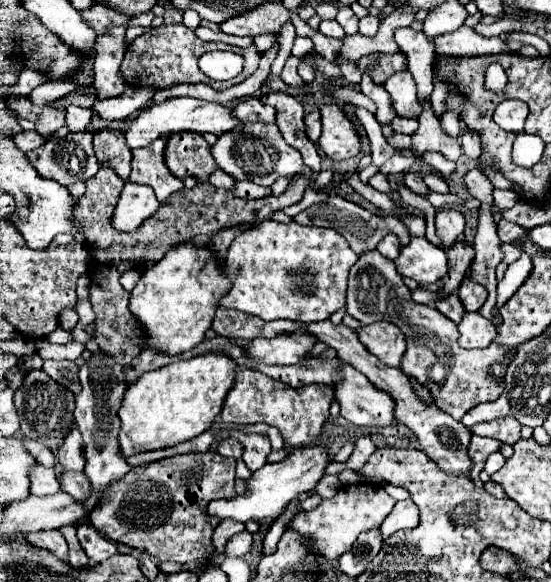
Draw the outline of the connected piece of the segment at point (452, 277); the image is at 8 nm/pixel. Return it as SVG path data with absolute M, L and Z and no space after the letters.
M456 241L450 249L446 249L448 255L448 273L442 279L444 281L444 289L440 289L440 297L448 297L452 291L456 291L462 283L462 279L466 277L470 263L474 259L474 249L472 243L468 241Z

